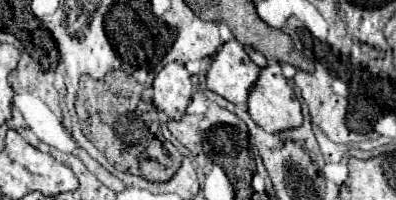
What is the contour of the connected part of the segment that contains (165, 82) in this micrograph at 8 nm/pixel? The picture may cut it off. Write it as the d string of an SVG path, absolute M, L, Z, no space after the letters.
M181 63L165 65L151 87L155 109L163 111L173 121L179 121L193 99L193 81L185 65Z

